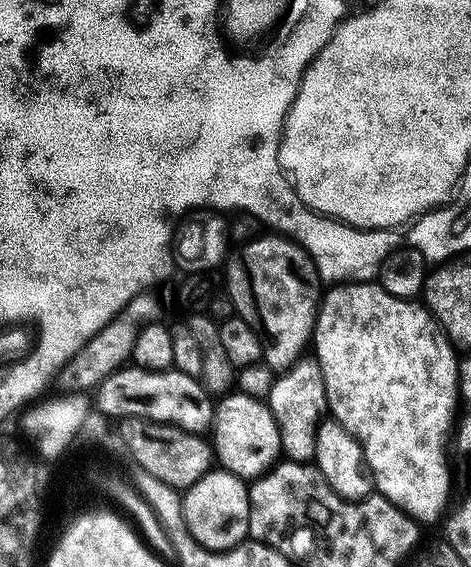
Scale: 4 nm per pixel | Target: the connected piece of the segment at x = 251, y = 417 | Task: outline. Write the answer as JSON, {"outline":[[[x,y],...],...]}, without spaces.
{"outline":[[[233,393],[224,395],[214,407],[211,427],[213,452],[222,469],[244,480],[254,480],[278,461],[280,434],[273,413],[264,401],[259,402],[247,394]]]}

